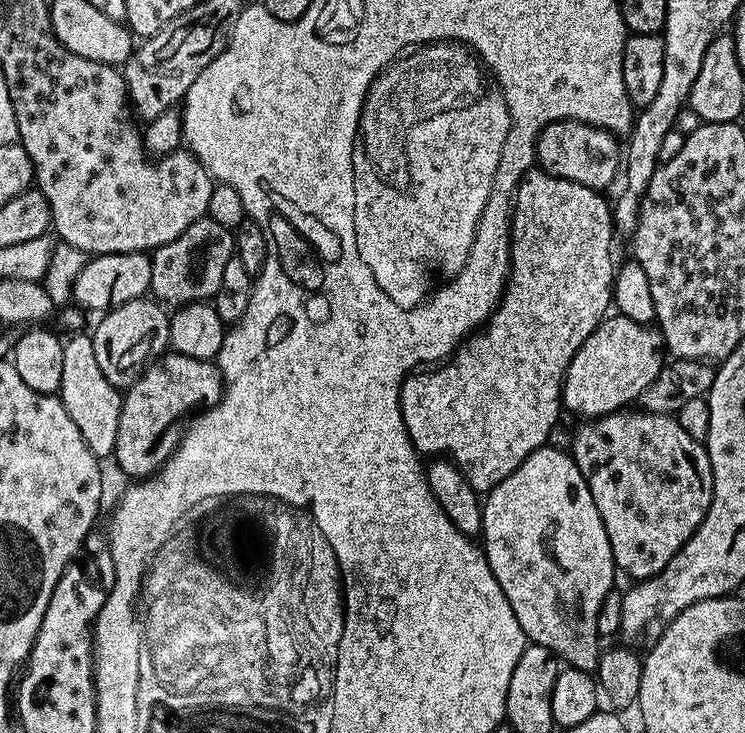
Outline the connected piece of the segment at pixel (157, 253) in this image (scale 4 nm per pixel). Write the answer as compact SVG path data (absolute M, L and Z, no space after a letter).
M207 215L186 226L186 230L182 230L174 242L166 242L155 249L150 257L153 266L150 292L157 301L171 306L208 302L215 297L218 286L222 286L226 262L234 258L234 236L229 229Z

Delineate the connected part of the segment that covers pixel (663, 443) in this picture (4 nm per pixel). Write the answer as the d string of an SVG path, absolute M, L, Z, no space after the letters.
M621 410L611 412L608 416L597 416L588 418L583 421L584 424L572 436L572 448L570 447L570 455L572 460L578 466L578 470L582 470L582 478L586 478L586 482L590 486L590 494L594 494L594 506L598 506L598 514L602 514L602 522L606 526L606 534L610 538L610 546L612 547L612 557L616 563L617 569L621 573L624 572L628 576L633 576L633 581L639 582L648 580L651 576L656 576L664 569L674 558L674 554L680 552L680 547L691 538L698 530L698 526L706 518L708 507L712 501L712 467L710 466L710 458L708 457L707 447L703 443L700 444L679 424L675 415L664 415L662 413L648 413L641 410Z

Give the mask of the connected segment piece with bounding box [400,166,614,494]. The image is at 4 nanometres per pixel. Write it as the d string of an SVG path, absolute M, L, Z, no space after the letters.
M534 166L520 180L520 187L516 189L514 207L510 213L510 243L512 245L512 263L508 273L508 285L504 288L504 295L500 298L500 305L492 313L491 320L483 329L484 336L473 334L456 349L454 355L447 362L441 363L435 370L420 370L405 380L400 388L400 409L408 436L417 452L427 454L429 457L448 457L452 463L457 464L464 479L477 494L487 494L492 491L498 482L505 478L519 466L534 450L545 447L549 443L548 435L556 424L556 419L562 413L562 393L564 390L564 376L568 373L570 362L576 351L590 338L590 334L600 325L600 321L609 315L612 304L612 277L614 263L612 264L612 240L614 229L612 227L612 210L609 201L604 201L599 191L587 188L578 182L570 182L566 178L551 176L539 166Z

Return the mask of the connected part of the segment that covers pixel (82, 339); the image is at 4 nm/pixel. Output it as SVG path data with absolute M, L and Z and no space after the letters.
M72 334L64 340L62 386L58 395L60 401L66 406L66 414L74 418L74 426L78 426L78 434L82 434L86 446L90 446L90 450L98 458L111 457L116 451L118 442L118 418L122 392L110 383L106 374L102 374L102 370L98 367L98 358L94 354L91 335Z

